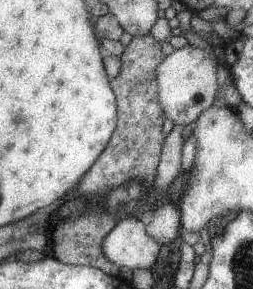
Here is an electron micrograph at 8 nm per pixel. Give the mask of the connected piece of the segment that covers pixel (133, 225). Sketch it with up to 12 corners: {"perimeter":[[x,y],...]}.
{"perimeter":[[136,216],[103,242],[116,266],[151,269],[158,240]]}

